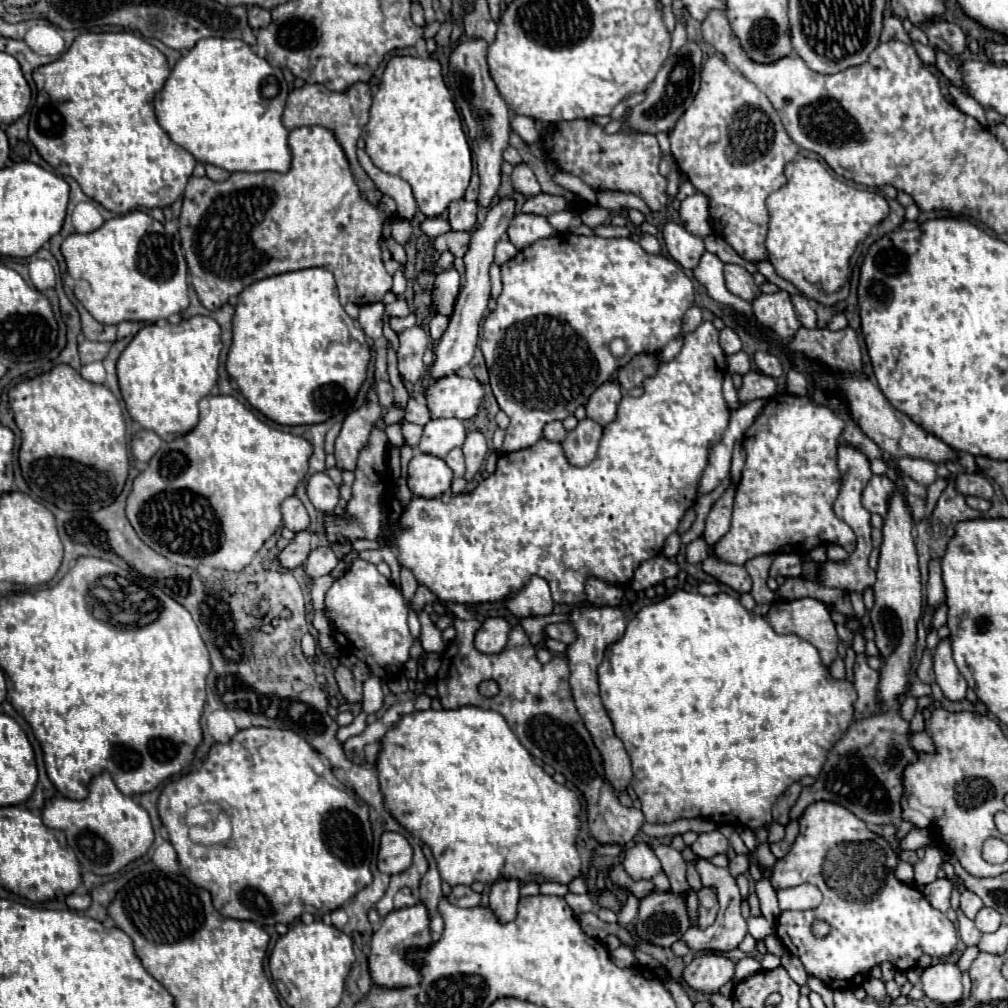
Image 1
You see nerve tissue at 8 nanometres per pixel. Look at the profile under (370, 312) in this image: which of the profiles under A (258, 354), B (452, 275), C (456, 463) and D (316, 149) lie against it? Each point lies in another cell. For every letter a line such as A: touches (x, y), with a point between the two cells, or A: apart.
A: touches (362, 331)
B: apart
C: apart
D: touches (370, 303)

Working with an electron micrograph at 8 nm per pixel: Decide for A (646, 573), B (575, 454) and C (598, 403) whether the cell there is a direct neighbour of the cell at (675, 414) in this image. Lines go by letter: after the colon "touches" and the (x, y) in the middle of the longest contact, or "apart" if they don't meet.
A: touches (640, 564)
B: touches (583, 465)
C: touches (616, 411)

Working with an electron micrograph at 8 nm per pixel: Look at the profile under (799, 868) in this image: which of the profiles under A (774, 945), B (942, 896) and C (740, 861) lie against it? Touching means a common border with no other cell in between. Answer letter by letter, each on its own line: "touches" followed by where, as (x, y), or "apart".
A: touches (781, 941)
B: touches (932, 905)
C: apart

